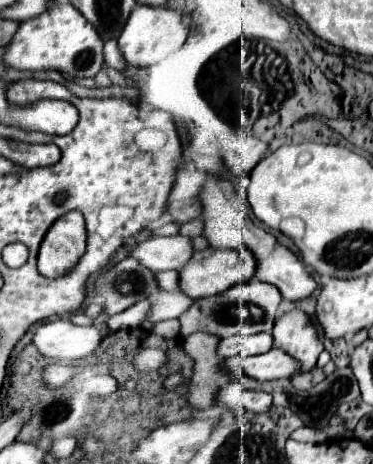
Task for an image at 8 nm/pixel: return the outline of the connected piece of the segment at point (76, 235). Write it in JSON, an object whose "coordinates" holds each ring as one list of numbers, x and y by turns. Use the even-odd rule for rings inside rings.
{"coordinates":[[79,211,63,215,47,231,41,243,37,257,39,273,47,279,67,275,83,257,85,247,87,247,87,231,83,215]]}

